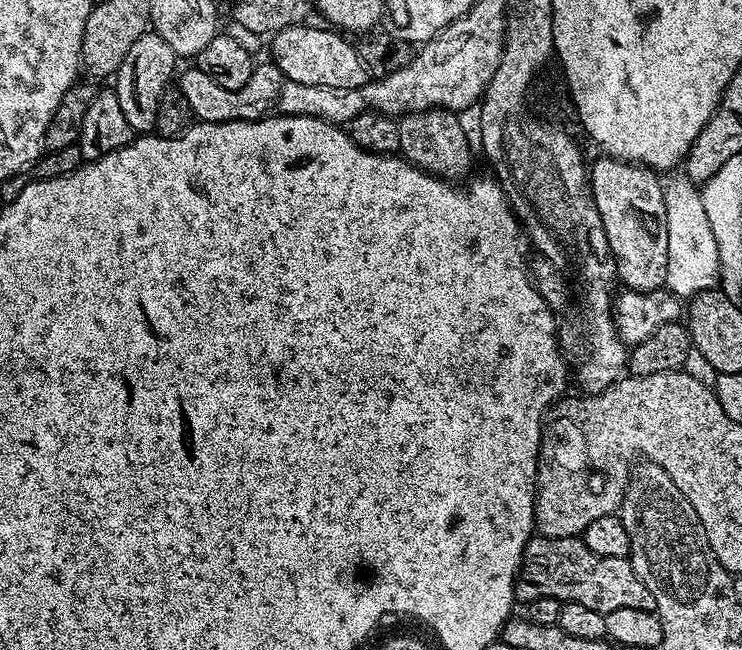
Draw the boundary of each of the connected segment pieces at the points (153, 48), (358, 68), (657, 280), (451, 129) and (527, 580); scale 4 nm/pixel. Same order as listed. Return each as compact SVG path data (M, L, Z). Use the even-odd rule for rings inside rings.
M151 30L144 32L142 38L130 46L130 54L126 54L122 66L115 74L114 90L118 94L122 114L126 114L126 122L130 122L133 133L148 134L155 129L158 102L178 72L176 59L178 53L170 50L170 46L166 46L166 42L162 42L162 38Z
M299 24L293 28L281 28L271 37L272 56L271 63L286 74L286 78L294 78L294 82L306 82L306 86L334 86L335 88L363 88L370 79L367 65L360 60L355 43L343 40L345 38L339 31L324 28L308 28Z
M604 154L599 157L601 160L591 161L590 164L590 199L594 202L594 206L598 210L598 214L602 218L602 226L606 230L606 238L608 239L608 250L616 263L615 279L620 280L625 289L629 292L650 292L656 289L663 289L668 282L668 223L666 222L666 202L664 201L665 185L660 184L660 180L655 171L645 168L644 165L626 160L613 160L611 156Z
M445 108L407 113L399 121L399 155L415 168L429 172L432 176L439 176L441 180L463 181L472 168L472 144L468 141L468 132L460 119L457 113L448 112Z
M533 535L524 547L524 560L520 564L516 600L531 602L549 596L564 604L586 606L590 610L606 613L623 610L630 606L633 610L656 611L654 594L644 585L643 575L632 567L628 558L602 558L585 546L583 539L550 538Z

